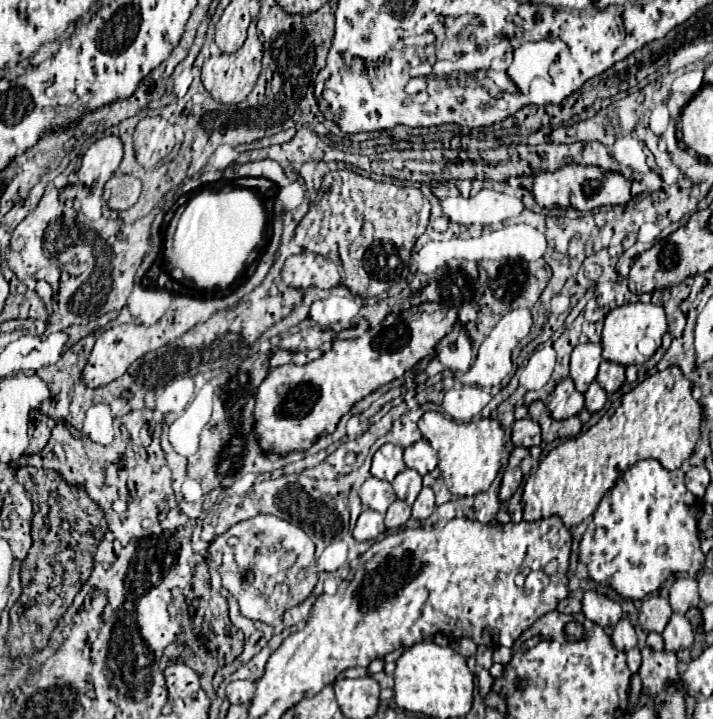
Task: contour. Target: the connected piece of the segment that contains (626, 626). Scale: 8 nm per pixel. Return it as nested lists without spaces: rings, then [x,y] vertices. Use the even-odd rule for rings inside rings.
[[[620,618],[620,624],[614,626],[612,640],[614,640],[614,646],[624,652],[628,652],[630,648],[636,646],[636,632],[634,632],[634,626],[630,624],[628,618]]]

